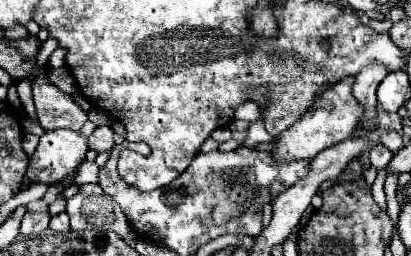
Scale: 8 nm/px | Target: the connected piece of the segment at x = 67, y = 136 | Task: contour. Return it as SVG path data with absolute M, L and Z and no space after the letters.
M51 130L39 140L39 146L23 176L27 184L53 184L71 174L87 154L87 138L75 130Z

